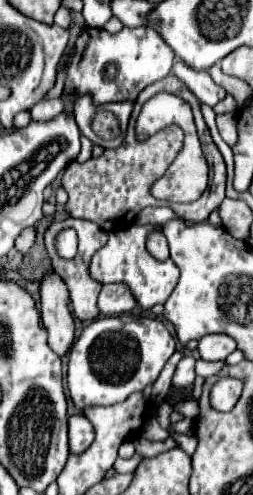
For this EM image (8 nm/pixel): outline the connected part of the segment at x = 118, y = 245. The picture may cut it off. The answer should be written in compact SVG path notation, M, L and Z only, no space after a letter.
M130 225L128 229L122 231L112 231L108 233L108 243L94 253L90 261L90 277L98 281L100 285L110 285L110 283L124 283L130 287L136 303L148 311L156 303L166 303L168 295L176 287L178 281L178 267L172 263L172 259L158 261L154 259L148 249L146 249L146 235L152 229L160 229L160 225Z

